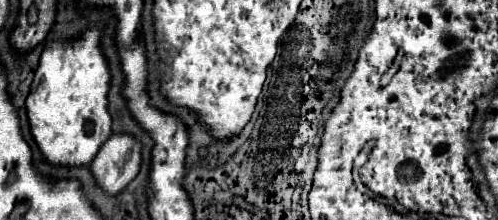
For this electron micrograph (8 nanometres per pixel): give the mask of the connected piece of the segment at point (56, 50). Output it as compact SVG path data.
M92 25L82 39L48 43L26 99L30 133L46 163L62 167L88 167L92 163L102 143L110 137L112 117L108 113L108 89L110 71L100 49L98 25Z

